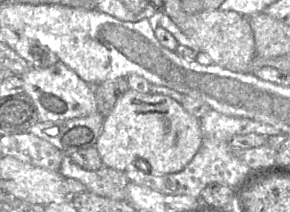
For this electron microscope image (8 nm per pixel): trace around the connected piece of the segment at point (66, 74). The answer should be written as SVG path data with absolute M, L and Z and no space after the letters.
M59 60L49 67L31 67L21 78L23 91L32 99L41 122L81 118L98 112L94 88Z

